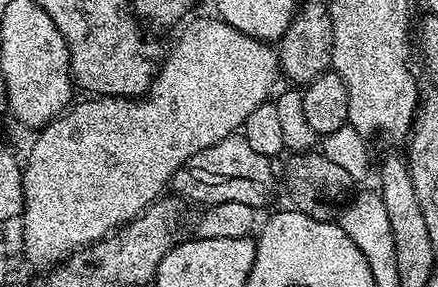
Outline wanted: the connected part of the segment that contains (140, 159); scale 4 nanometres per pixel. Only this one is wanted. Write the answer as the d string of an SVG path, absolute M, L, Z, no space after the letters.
M212 17L212 19L199 19L196 23L191 23L187 28L183 31L183 36L180 37L179 40L175 43L175 48L168 50L166 52L165 58L162 63L159 64L159 71L155 75L155 78L151 80L151 88L148 89L146 95L142 97L120 97L117 95L104 95L102 97L87 97L84 103L76 102L74 105L68 106L67 110L63 112L62 115L59 116L58 119L52 119L50 123L47 124L46 127L42 128L38 132L39 135L35 139L35 144L31 147L31 152L27 155L27 163L22 164L23 168L23 213L21 216L21 224L23 223L23 255L27 258L27 263L31 267L43 267L39 269L50 269L60 263L63 262L64 259L68 259L73 252L81 251L84 247L88 245L94 245L99 242L100 239L107 238L108 235L111 234L112 231L128 224L132 219L137 218L139 214L141 214L145 208L150 203L154 203L156 199L160 198L168 190L169 184L171 182L171 178L177 173L177 169L181 165L185 165L185 161L189 161L189 157L193 157L193 153L201 153L201 149L209 149L209 145L217 145L217 141L221 141L222 139L228 139L229 136L236 134L242 128L243 122L245 121L245 117L249 117L249 113L253 113L253 109L257 109L257 105L261 105L262 103L268 102L269 96L267 95L271 91L271 86L275 83L275 75L278 76L280 74L279 69L279 57L276 51L276 48L272 46L270 42L264 41L262 39L254 39L253 37L249 37L245 33L241 33L237 29L233 29L233 25L229 25L228 23L224 23L222 19L218 17Z

